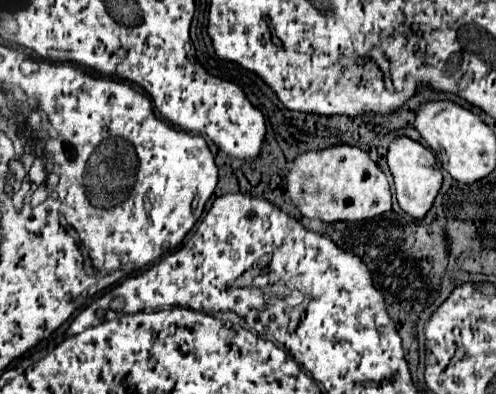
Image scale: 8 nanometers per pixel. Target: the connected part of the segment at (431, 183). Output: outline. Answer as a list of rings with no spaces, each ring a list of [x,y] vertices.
[[[397,138],[389,146],[389,154],[387,154],[387,164],[389,164],[391,174],[393,174],[397,202],[401,206],[401,210],[407,212],[415,220],[425,218],[425,214],[431,210],[431,206],[441,190],[441,184],[443,184],[441,170],[429,170],[429,164],[421,164],[421,158],[435,160],[427,148],[423,148],[419,142],[413,142],[409,138]]]

